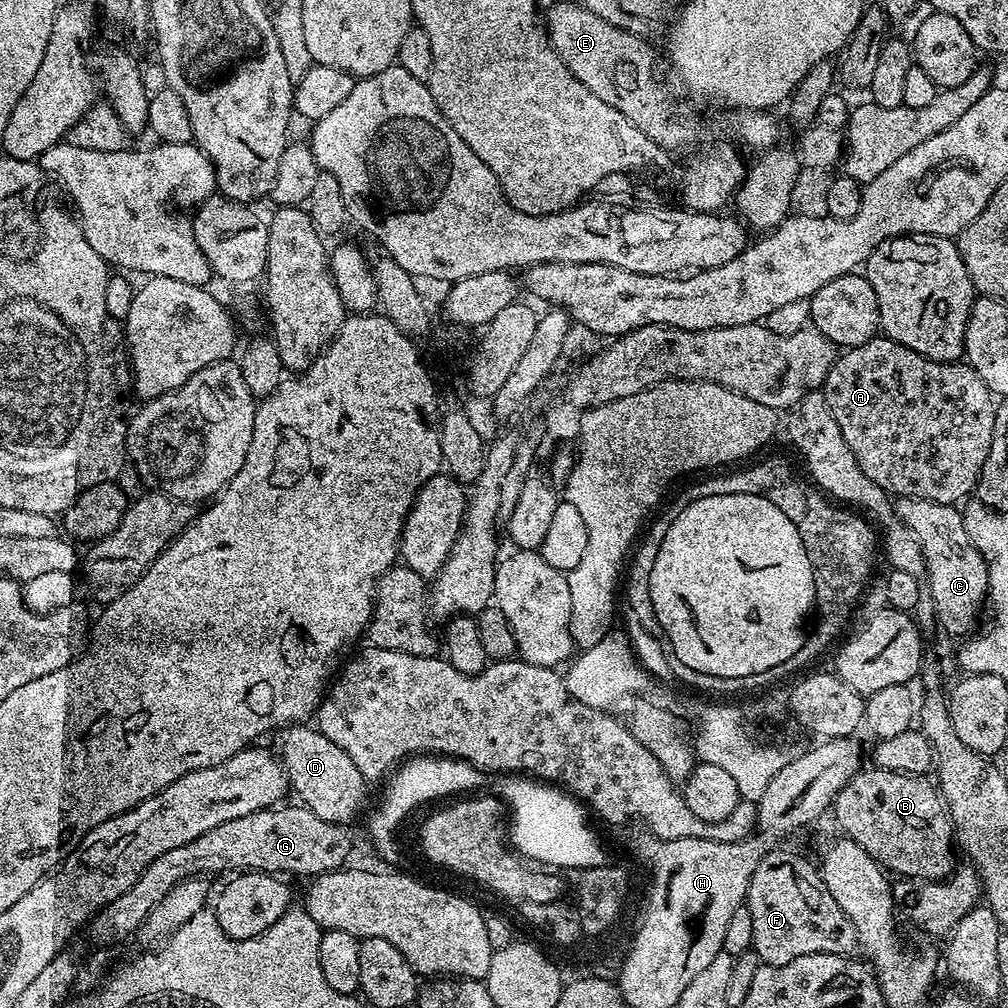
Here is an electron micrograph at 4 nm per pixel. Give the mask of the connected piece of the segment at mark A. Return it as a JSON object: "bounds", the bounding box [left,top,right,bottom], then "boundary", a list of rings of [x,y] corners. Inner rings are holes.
{"bounds":[822,338,997,505],"boundary":[[[873,338],[867,340],[862,346],[847,349],[837,357],[830,374],[822,385],[822,395],[825,402],[828,403],[830,414],[834,414],[834,422],[838,422],[838,430],[842,430],[842,438],[846,438],[846,446],[850,446],[858,466],[862,466],[866,478],[870,478],[870,482],[874,482],[893,497],[910,496],[914,500],[933,500],[939,504],[955,505],[957,502],[963,501],[975,489],[976,481],[980,478],[982,462],[986,462],[986,454],[990,454],[990,442],[994,438],[997,401],[994,399],[993,393],[989,392],[988,387],[982,382],[982,378],[978,378],[978,374],[967,363],[931,360],[893,340]]]}

